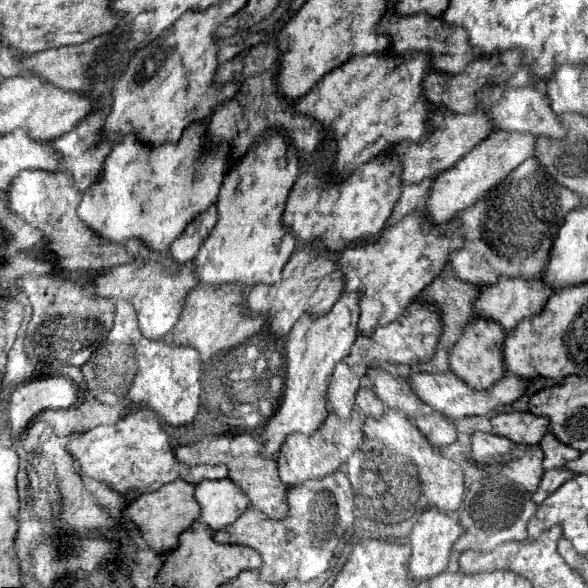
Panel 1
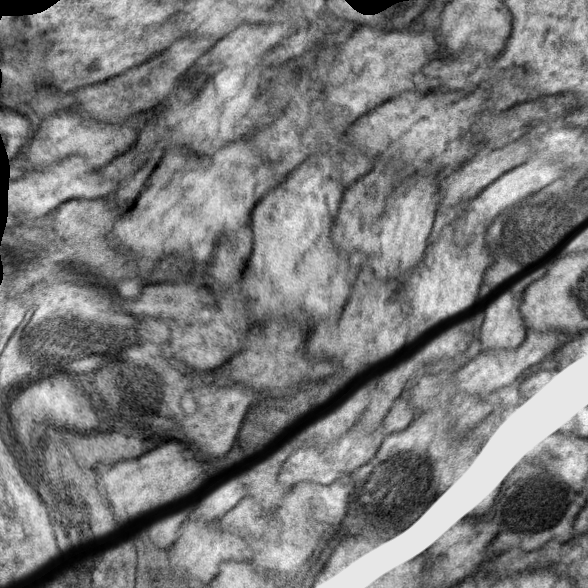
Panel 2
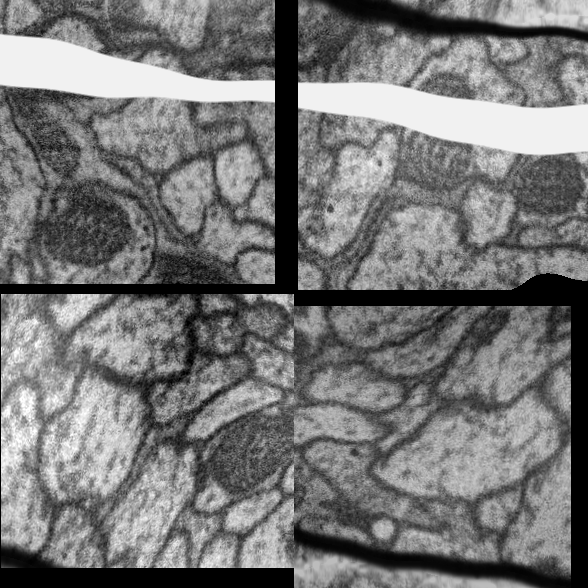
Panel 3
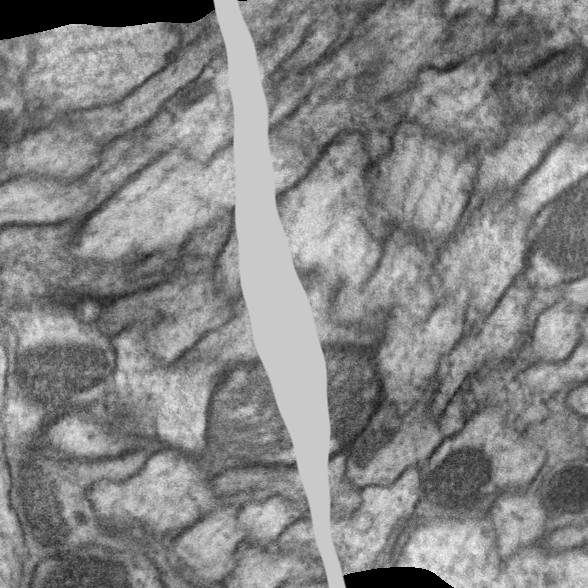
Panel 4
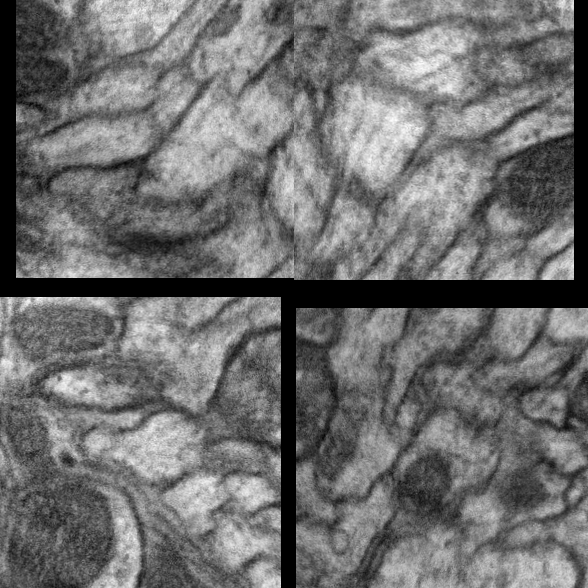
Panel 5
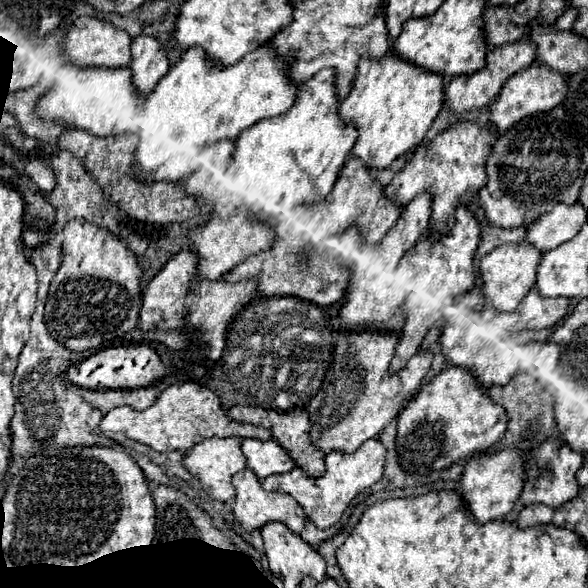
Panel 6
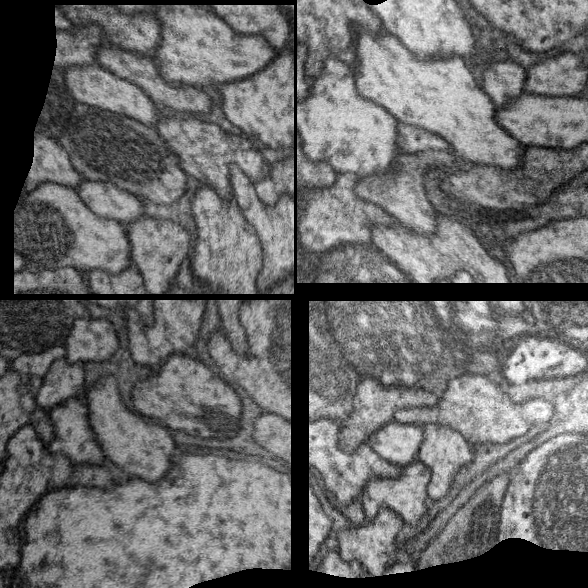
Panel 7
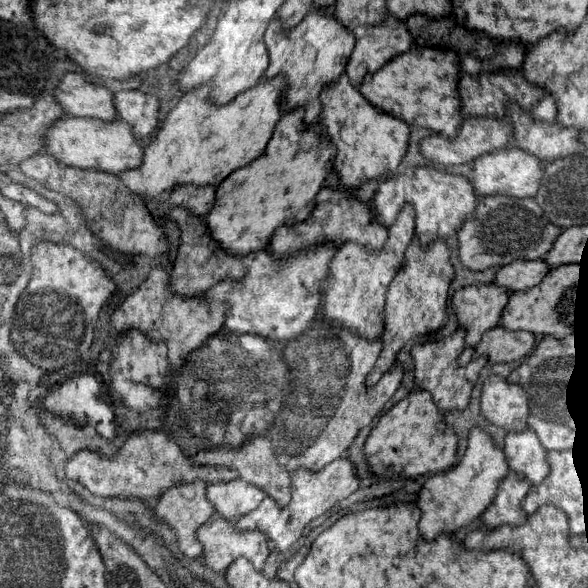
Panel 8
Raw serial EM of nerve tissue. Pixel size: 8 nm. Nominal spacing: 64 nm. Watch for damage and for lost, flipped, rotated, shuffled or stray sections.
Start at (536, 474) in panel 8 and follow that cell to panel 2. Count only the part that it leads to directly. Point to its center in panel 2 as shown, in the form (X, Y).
(568, 457)

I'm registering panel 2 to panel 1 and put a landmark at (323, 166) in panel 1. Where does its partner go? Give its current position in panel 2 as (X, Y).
(363, 201)

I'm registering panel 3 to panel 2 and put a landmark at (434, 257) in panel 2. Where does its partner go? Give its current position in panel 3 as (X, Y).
(136, 494)

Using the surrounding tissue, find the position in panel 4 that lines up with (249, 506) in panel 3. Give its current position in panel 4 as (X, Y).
(583, 287)

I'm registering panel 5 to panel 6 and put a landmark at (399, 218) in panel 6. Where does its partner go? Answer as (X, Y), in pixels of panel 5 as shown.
(397, 233)

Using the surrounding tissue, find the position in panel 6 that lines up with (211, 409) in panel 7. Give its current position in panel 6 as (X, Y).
(431, 424)

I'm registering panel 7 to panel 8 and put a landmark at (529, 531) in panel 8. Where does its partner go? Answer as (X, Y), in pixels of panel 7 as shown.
(40, 456)

